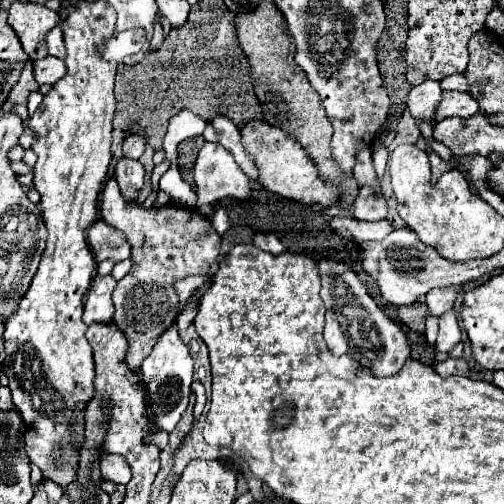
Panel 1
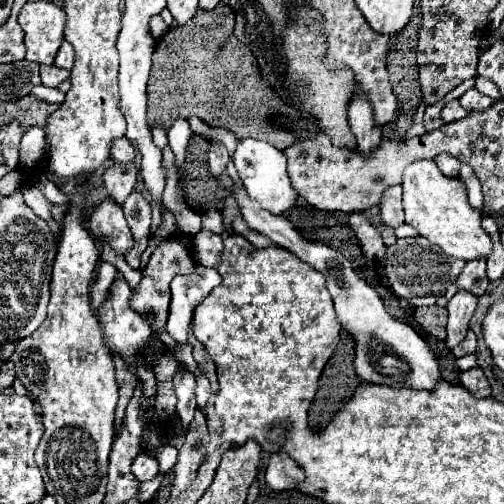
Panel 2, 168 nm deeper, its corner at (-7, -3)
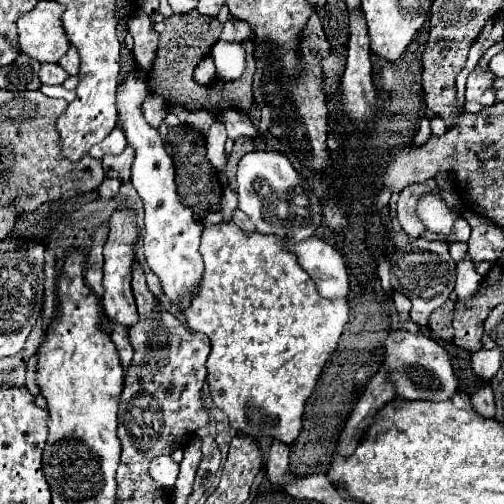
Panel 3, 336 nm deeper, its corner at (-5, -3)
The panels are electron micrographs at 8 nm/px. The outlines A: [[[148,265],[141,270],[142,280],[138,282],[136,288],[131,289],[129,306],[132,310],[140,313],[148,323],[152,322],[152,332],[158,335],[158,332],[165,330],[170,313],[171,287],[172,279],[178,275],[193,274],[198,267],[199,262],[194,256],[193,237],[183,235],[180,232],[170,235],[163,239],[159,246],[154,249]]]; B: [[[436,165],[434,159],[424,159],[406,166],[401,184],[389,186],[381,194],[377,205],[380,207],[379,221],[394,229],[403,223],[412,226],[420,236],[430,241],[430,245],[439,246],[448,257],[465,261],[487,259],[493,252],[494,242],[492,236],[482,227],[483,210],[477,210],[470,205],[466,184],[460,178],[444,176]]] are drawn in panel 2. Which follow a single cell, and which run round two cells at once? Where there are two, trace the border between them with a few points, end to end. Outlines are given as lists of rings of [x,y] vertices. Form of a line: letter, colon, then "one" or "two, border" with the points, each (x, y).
A: one
B: two, border (401, 184), (402, 208), (405, 222)

